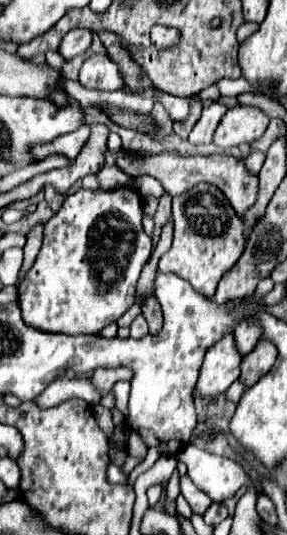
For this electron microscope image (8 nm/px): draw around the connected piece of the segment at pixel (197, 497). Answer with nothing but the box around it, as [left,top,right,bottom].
[179,476,211,516]

